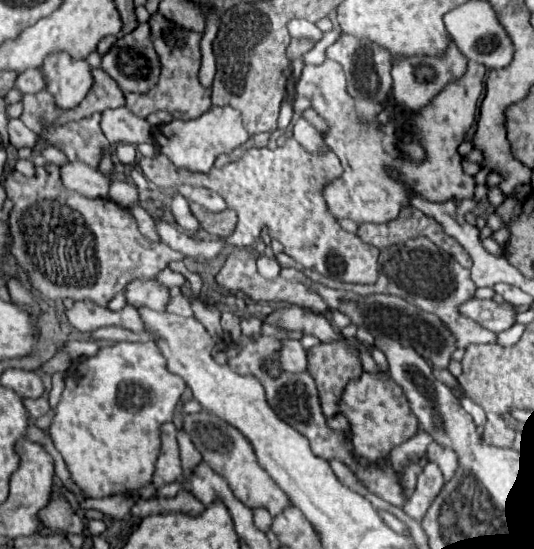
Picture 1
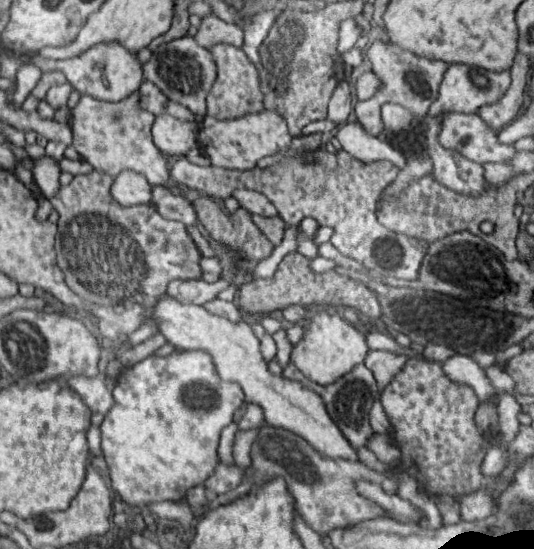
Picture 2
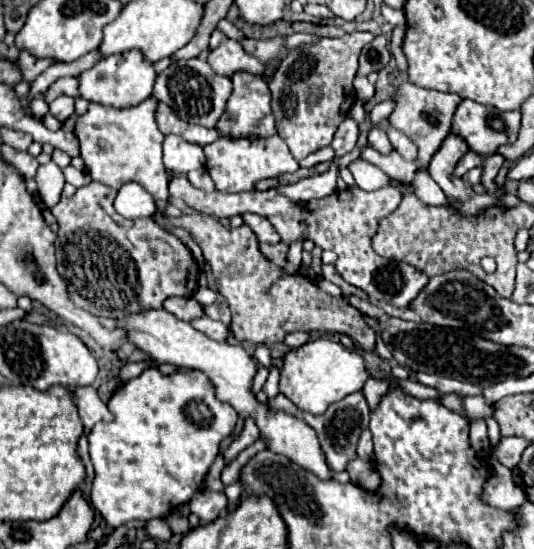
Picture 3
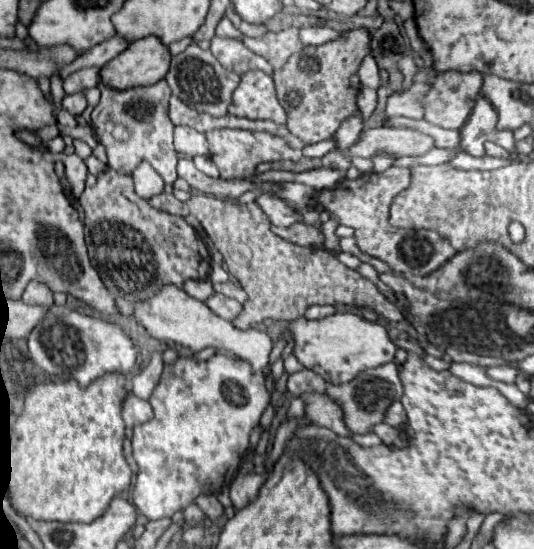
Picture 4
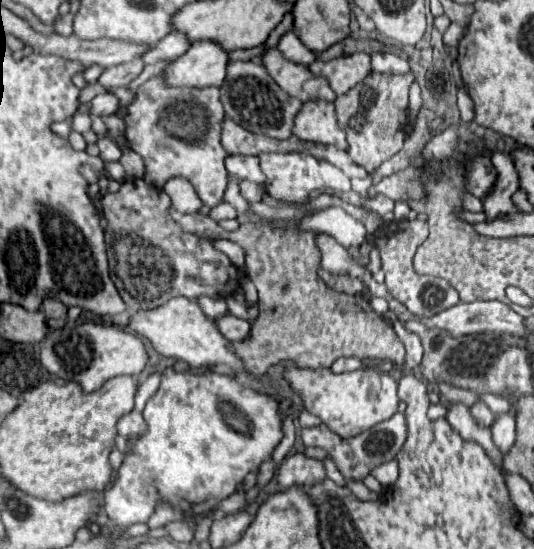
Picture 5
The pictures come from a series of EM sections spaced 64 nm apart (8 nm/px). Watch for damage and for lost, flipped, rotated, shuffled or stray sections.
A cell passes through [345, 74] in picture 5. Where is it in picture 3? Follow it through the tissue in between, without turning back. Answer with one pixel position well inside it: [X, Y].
[265, 50]

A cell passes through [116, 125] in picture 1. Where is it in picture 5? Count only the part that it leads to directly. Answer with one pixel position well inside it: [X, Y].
[247, 169]

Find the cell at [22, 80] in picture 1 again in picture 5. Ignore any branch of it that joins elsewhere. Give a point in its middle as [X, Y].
[105, 105]

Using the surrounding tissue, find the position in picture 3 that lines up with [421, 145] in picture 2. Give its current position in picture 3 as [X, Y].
[425, 177]

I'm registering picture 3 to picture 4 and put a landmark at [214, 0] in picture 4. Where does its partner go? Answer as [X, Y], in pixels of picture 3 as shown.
[214, 9]

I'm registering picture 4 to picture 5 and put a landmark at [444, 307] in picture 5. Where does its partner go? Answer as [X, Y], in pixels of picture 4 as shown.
[438, 262]

